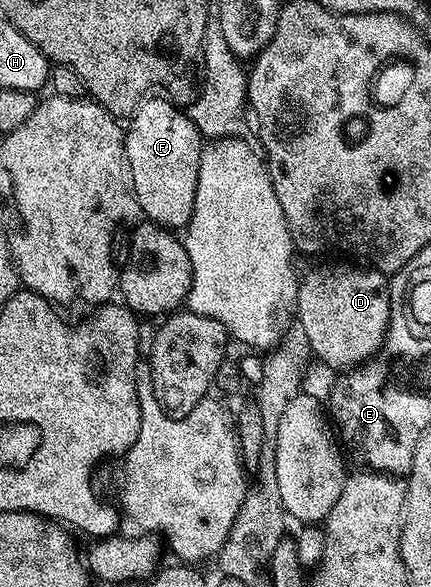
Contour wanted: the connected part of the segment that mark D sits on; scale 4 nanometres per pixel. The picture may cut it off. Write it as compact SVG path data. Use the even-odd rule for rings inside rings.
M335 262L339 263L315 267L299 279L293 311L296 316L299 314L297 325L309 337L312 356L343 373L366 363L383 349L391 312L391 288L388 276L370 265Z

